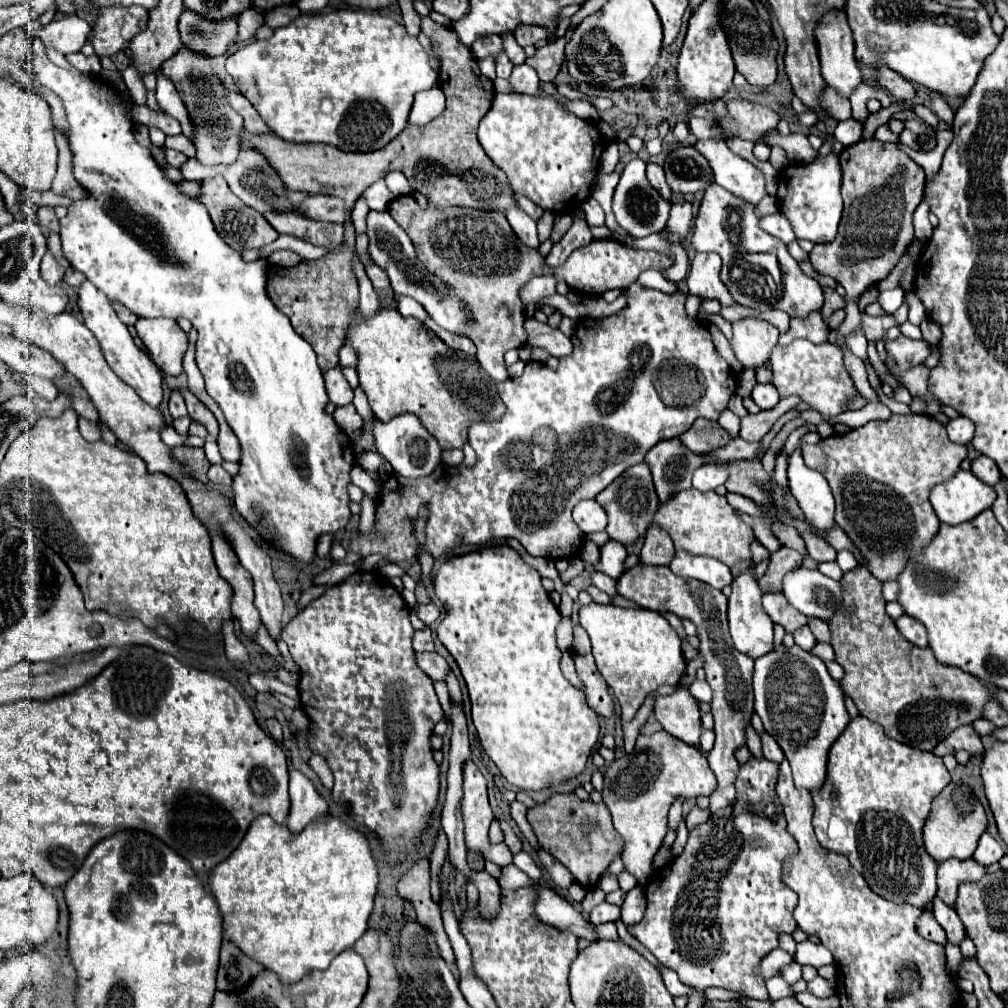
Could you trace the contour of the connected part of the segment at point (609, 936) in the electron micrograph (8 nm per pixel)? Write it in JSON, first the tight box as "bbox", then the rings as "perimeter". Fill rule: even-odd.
{"bbox":[596,922,618,940],"perimeter":[[[606,922],[606,924],[602,924],[602,926],[596,926],[596,930],[598,930],[598,936],[600,936],[602,940],[616,940],[616,938],[618,938],[616,924],[614,924],[614,922]]]}

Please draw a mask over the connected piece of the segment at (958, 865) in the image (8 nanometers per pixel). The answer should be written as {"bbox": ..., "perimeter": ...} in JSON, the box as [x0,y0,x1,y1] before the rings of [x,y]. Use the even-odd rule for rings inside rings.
{"bbox":[938,860,986,906],"perimeter":[[[944,860],[938,864],[938,898],[948,906],[954,906],[958,896],[958,886],[962,882],[977,882],[986,874],[986,867],[976,860]]]}

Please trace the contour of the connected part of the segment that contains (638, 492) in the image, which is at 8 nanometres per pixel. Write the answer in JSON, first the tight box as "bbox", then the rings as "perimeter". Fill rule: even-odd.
{"bbox":[596,462,660,546],"perimeter":[[[642,462],[636,464],[632,468],[628,468],[622,476],[618,476],[618,480],[614,480],[614,484],[610,484],[608,488],[604,488],[598,496],[596,502],[604,508],[604,512],[608,514],[608,526],[606,526],[606,534],[610,536],[610,540],[616,540],[624,546],[634,544],[640,536],[646,534],[648,526],[652,524],[654,512],[658,510],[660,502],[658,496],[654,492],[654,484],[652,484],[652,476],[650,476],[650,468]]]}

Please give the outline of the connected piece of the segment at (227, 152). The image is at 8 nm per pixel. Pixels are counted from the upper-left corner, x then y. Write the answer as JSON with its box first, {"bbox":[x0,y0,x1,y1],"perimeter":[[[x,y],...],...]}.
{"bbox":[160,46,244,166],"perimeter":[[[180,46],[178,54],[174,54],[172,60],[166,60],[160,66],[160,72],[172,80],[182,102],[188,108],[188,116],[194,126],[192,142],[196,146],[196,160],[204,166],[232,164],[240,152],[244,120],[228,104],[226,86],[222,84],[220,76],[212,70],[210,60],[212,60],[210,56],[198,56],[198,52],[186,52],[186,48]]]}

